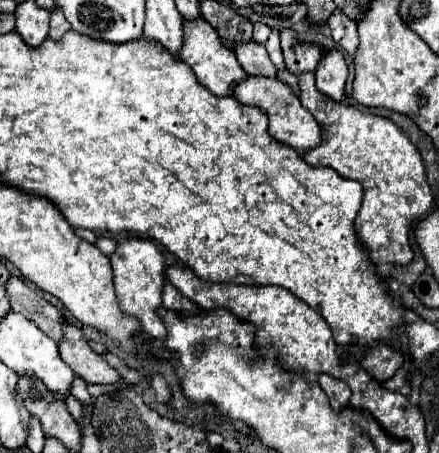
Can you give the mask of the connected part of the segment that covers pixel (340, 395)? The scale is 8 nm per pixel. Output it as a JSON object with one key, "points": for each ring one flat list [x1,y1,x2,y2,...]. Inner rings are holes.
{"points":[[320,374,318,384,324,390,324,394,328,396,328,400,330,400,330,404,332,404,334,410,342,410,342,408,348,406,348,400,350,400,352,392,350,392,350,388,348,388,346,382,342,382,338,378,332,378,328,374]]}

